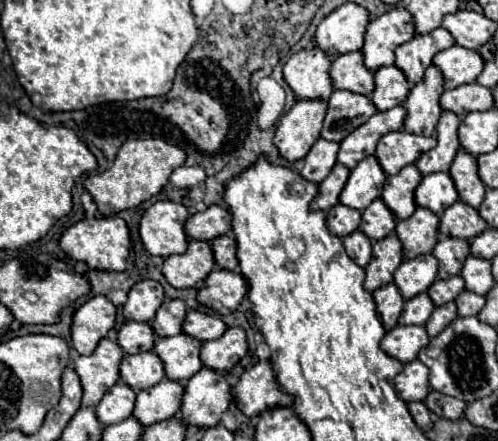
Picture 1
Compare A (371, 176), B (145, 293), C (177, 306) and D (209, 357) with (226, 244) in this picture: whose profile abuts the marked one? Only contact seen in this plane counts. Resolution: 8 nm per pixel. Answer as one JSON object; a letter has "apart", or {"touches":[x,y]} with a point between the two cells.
{"A":"apart","B":"apart","C":"apart","D":"apart"}

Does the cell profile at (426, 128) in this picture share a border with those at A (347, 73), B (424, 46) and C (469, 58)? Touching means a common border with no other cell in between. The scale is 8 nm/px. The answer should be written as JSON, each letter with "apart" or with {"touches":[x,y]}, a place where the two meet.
{"A":"apart","B":{"touches":[423,74]},"C":{"touches":[441,74]}}

